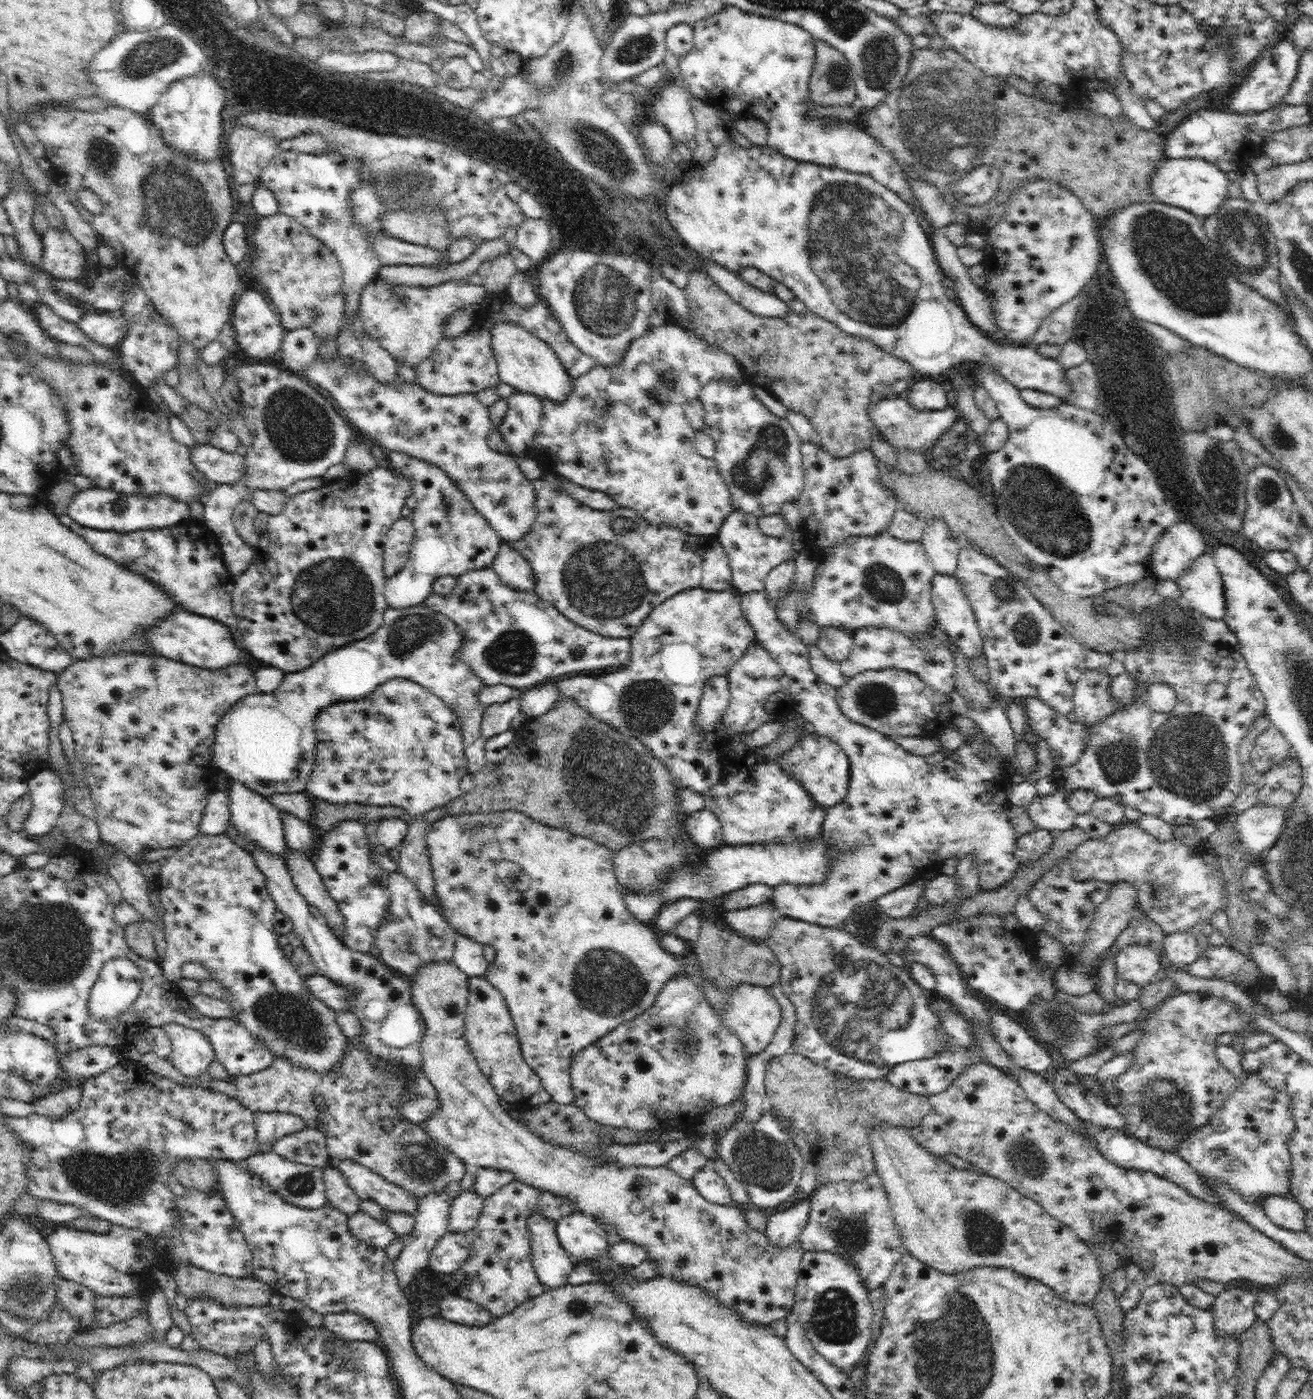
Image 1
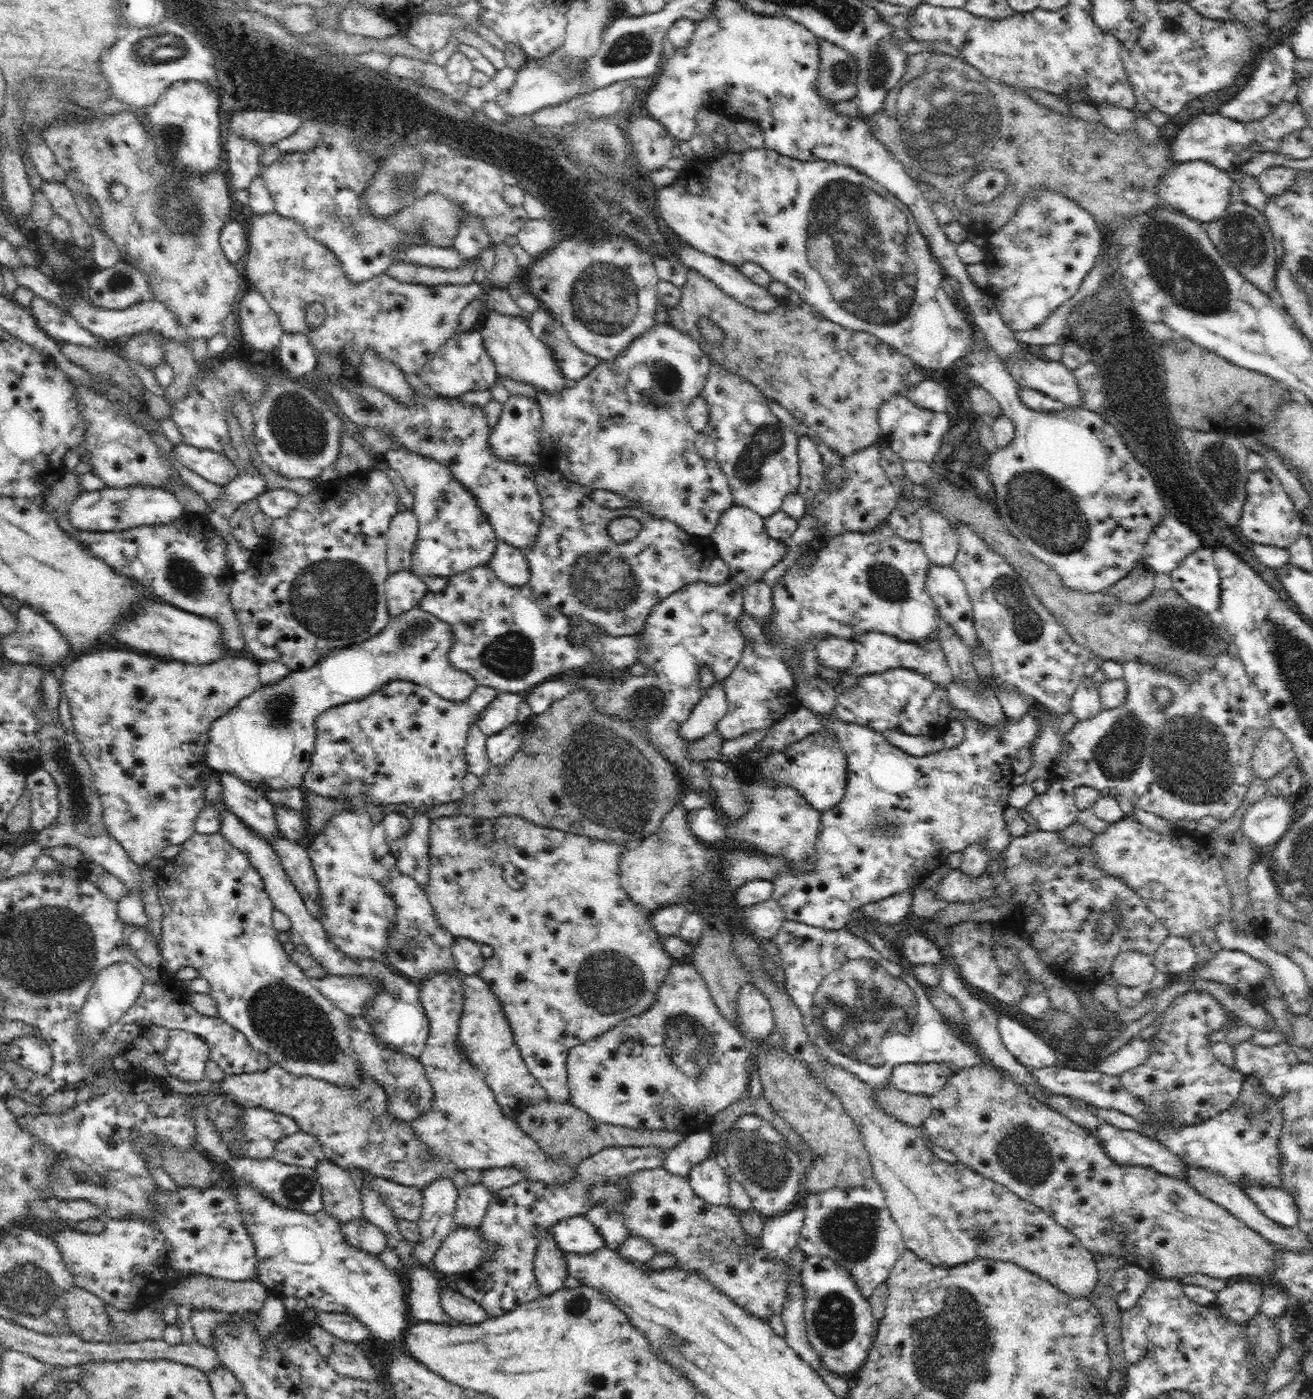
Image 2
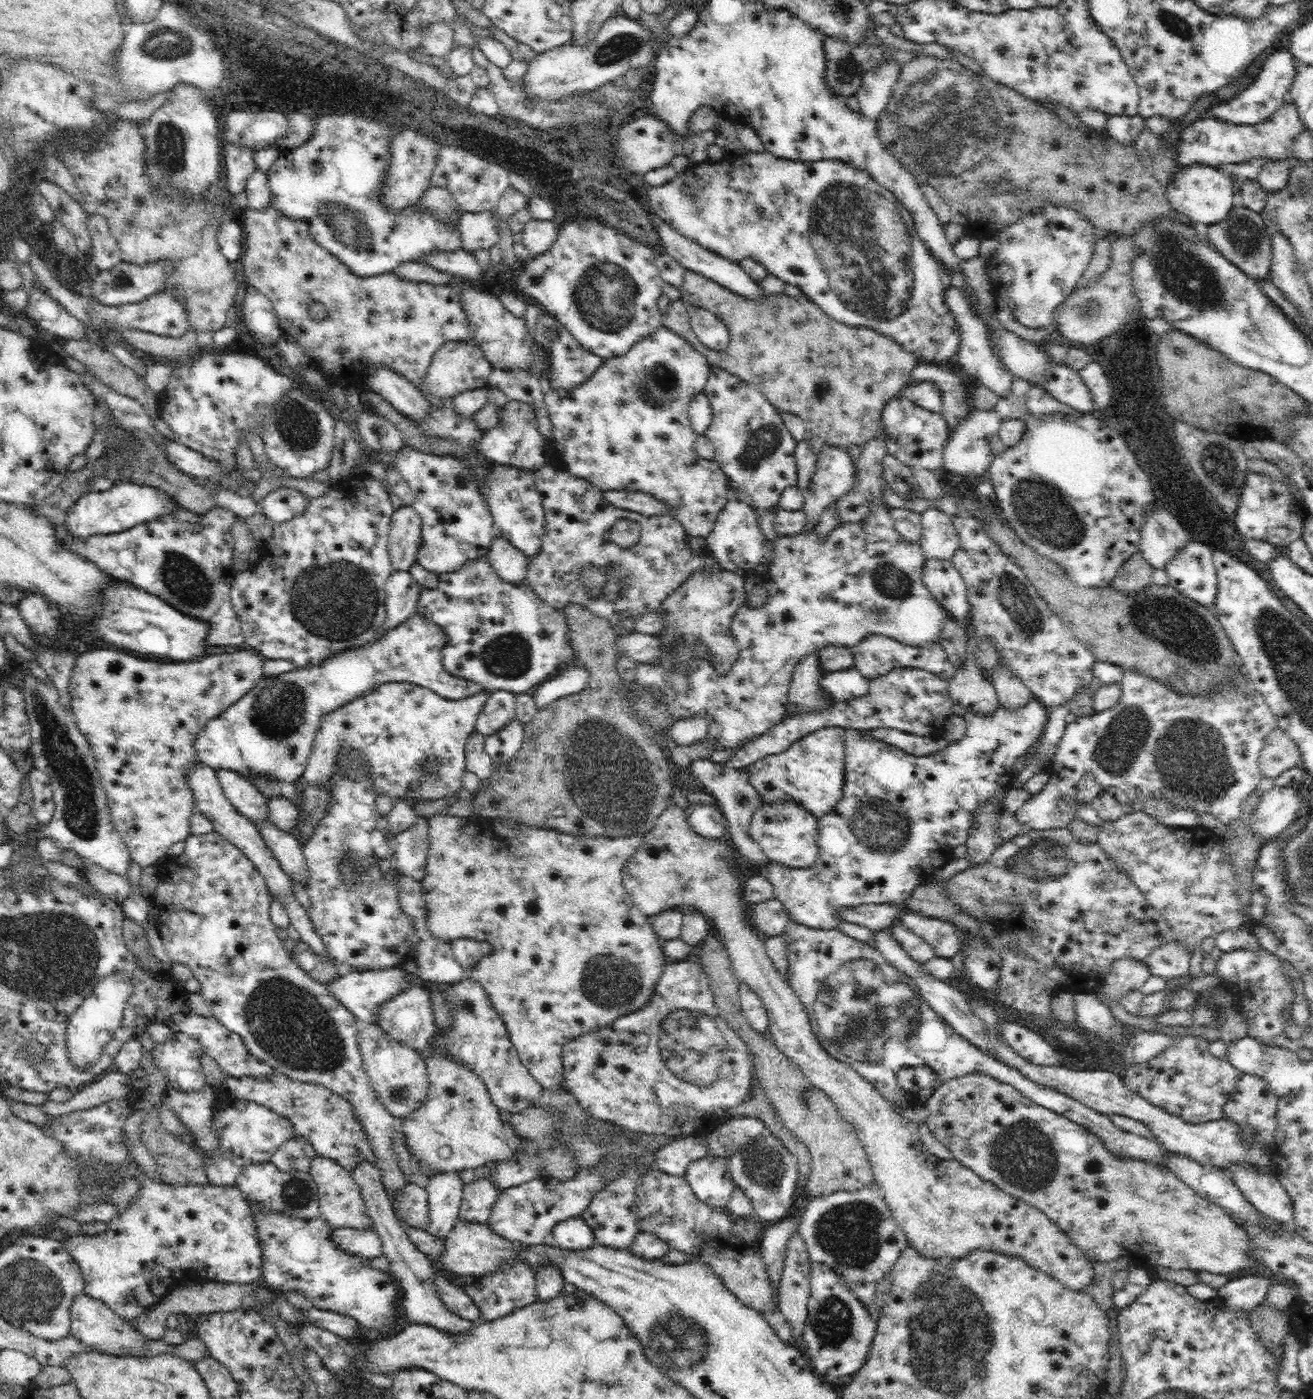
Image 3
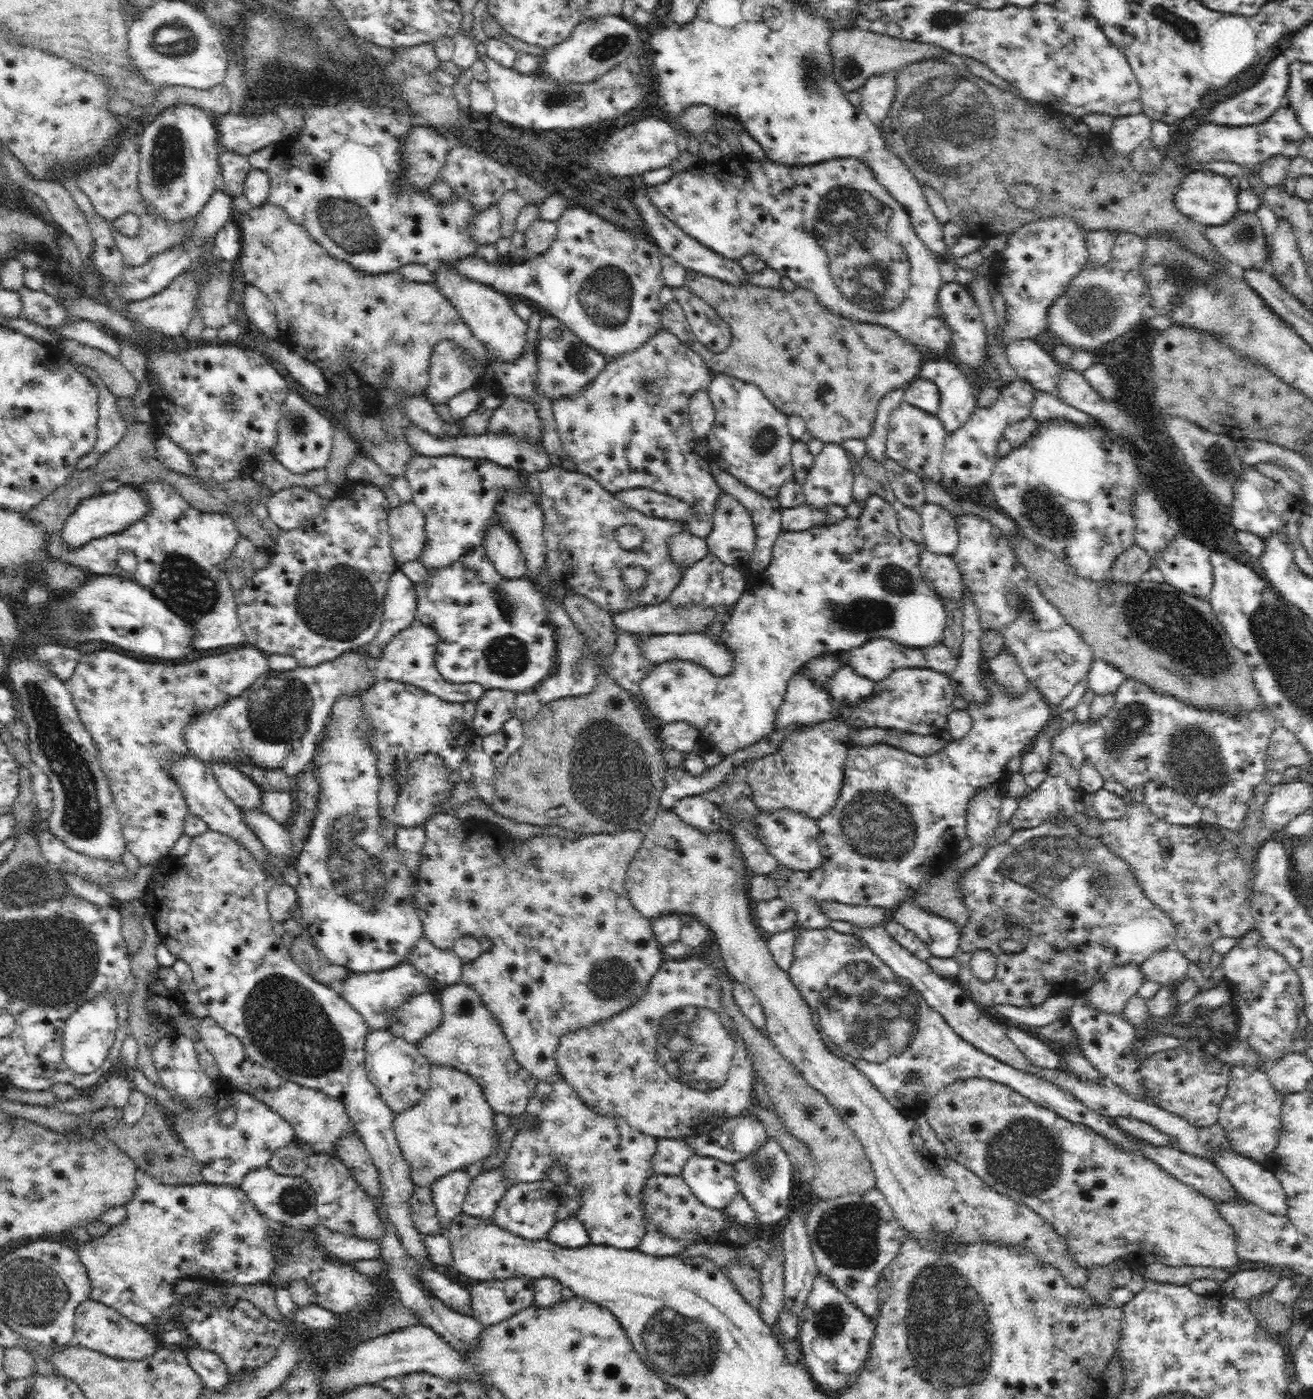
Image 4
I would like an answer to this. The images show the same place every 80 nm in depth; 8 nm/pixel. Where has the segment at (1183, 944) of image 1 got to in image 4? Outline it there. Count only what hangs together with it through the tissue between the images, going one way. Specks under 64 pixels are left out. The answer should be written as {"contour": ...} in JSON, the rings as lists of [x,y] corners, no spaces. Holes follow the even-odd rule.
{"contour":[[[1172,944],[1171,946],[1152,954],[1142,964],[1144,980],[1151,980],[1162,986],[1174,986],[1178,978],[1187,974],[1191,962]]]}

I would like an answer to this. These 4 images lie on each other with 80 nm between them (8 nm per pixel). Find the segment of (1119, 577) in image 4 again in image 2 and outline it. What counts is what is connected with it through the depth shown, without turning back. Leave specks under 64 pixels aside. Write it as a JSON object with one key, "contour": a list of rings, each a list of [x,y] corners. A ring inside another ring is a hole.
{"contour":[[[1143,560],[1134,566],[1134,570],[1128,576],[1110,586],[1106,592],[1117,596],[1122,602],[1138,604],[1138,602],[1150,598],[1150,594],[1155,592],[1155,574],[1156,572]]]}

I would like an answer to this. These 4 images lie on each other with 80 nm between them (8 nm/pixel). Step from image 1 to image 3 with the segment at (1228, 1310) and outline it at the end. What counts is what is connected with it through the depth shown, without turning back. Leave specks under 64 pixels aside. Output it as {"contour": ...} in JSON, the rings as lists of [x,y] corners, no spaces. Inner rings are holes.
{"contour":[[[1242,1276],[1230,1280],[1225,1286],[1218,1289],[1217,1294],[1227,1302],[1227,1305],[1236,1312],[1240,1308],[1250,1313],[1254,1306],[1265,1302],[1266,1295],[1272,1288],[1272,1282],[1262,1276]]]}

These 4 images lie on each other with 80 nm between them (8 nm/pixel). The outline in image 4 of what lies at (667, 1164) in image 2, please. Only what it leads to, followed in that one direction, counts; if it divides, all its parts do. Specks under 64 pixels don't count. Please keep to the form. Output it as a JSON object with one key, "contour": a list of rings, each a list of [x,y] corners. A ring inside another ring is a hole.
{"contour":[[[659,1138],[651,1162],[652,1170],[654,1173],[682,1175],[682,1166],[692,1155],[694,1151],[684,1139]]]}

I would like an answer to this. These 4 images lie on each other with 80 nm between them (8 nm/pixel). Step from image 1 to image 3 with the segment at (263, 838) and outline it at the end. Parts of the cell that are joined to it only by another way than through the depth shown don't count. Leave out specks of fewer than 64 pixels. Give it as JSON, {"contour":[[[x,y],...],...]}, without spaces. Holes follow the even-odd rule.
{"contour":[[[216,769],[226,799],[255,825],[268,819],[270,798],[264,797],[247,777],[234,770]]]}

